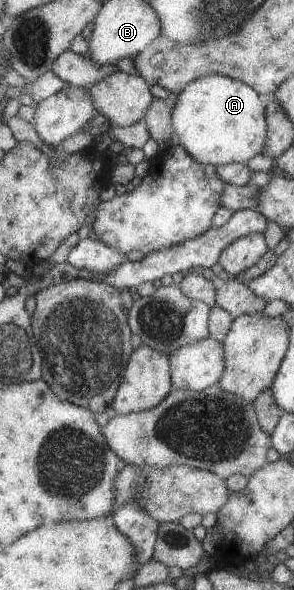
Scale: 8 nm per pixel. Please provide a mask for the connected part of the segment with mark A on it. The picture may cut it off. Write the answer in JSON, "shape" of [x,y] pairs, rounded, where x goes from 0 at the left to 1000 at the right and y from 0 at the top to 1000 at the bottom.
{"shape":[[[718,125],[629,142],[595,161],[595,171],[578,198],[588,241],[626,247],[663,273],[728,283],[793,275],[833,278],[854,266],[898,259],[908,232],[901,169],[857,146]]]}

